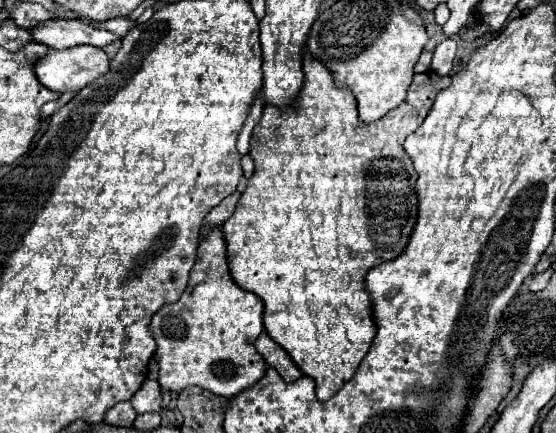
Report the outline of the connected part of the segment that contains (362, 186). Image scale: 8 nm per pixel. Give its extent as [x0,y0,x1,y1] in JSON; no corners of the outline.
[222,54,450,402]

